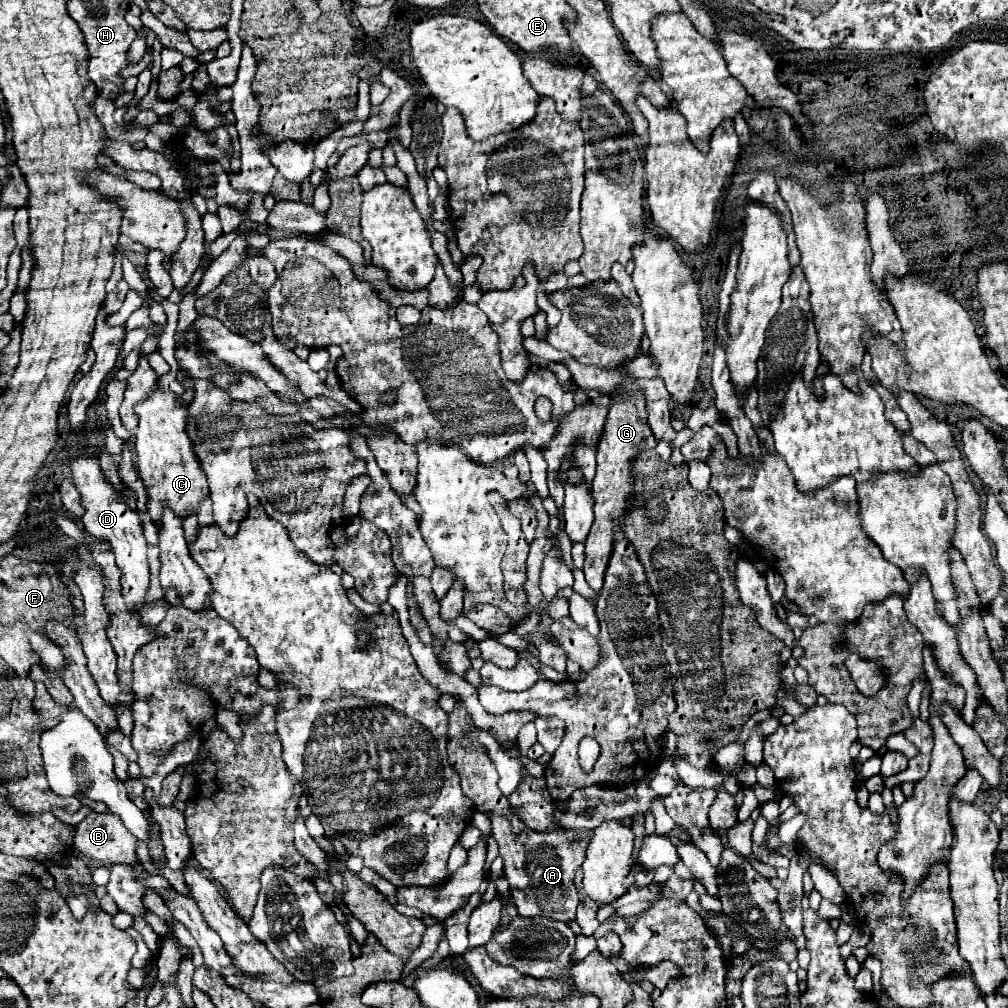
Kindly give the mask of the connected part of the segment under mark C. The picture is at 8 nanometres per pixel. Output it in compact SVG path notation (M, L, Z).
M157 387L153 393L135 407L139 415L135 453L137 453L137 477L147 489L147 511L151 523L159 527L161 509L167 505L181 519L197 513L201 501L209 495L205 473L193 453L193 443L185 431L187 407L175 401L175 393L161 393Z

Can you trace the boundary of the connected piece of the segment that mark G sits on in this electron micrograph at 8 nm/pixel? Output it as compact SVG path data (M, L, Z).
M641 393L631 397L619 397L611 407L607 415L607 423L603 429L603 437L599 439L599 451L597 451L597 475L591 483L593 499L595 499L595 523L591 527L591 533L585 541L585 565L583 573L589 583L589 587L599 593L603 585L603 575L607 569L607 561L613 547L613 529L619 527L621 515L625 515L627 497L633 491L633 477L631 477L631 457L641 453L643 449L655 449L657 441L647 425L647 411L645 411L645 399Z

